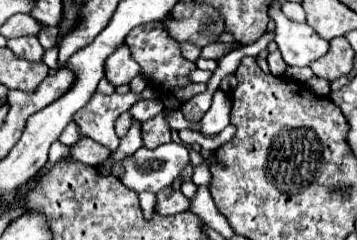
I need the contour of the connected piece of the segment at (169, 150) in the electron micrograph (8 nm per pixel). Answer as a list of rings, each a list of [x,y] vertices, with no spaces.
[[[163,144],[155,150],[139,148],[133,156],[121,162],[123,174],[119,182],[133,192],[153,192],[171,186],[171,182],[189,164],[189,152],[181,144]]]

